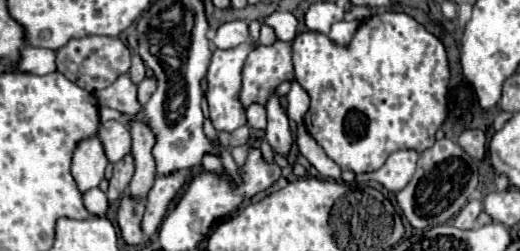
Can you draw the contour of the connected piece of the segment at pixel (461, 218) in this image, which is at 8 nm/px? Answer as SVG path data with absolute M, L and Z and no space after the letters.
M469 201L457 215L455 215L455 219L453 219L453 225L457 227L457 229L473 229L475 225L477 225L477 217L479 217L479 213L483 211L483 207L481 207L481 201Z

